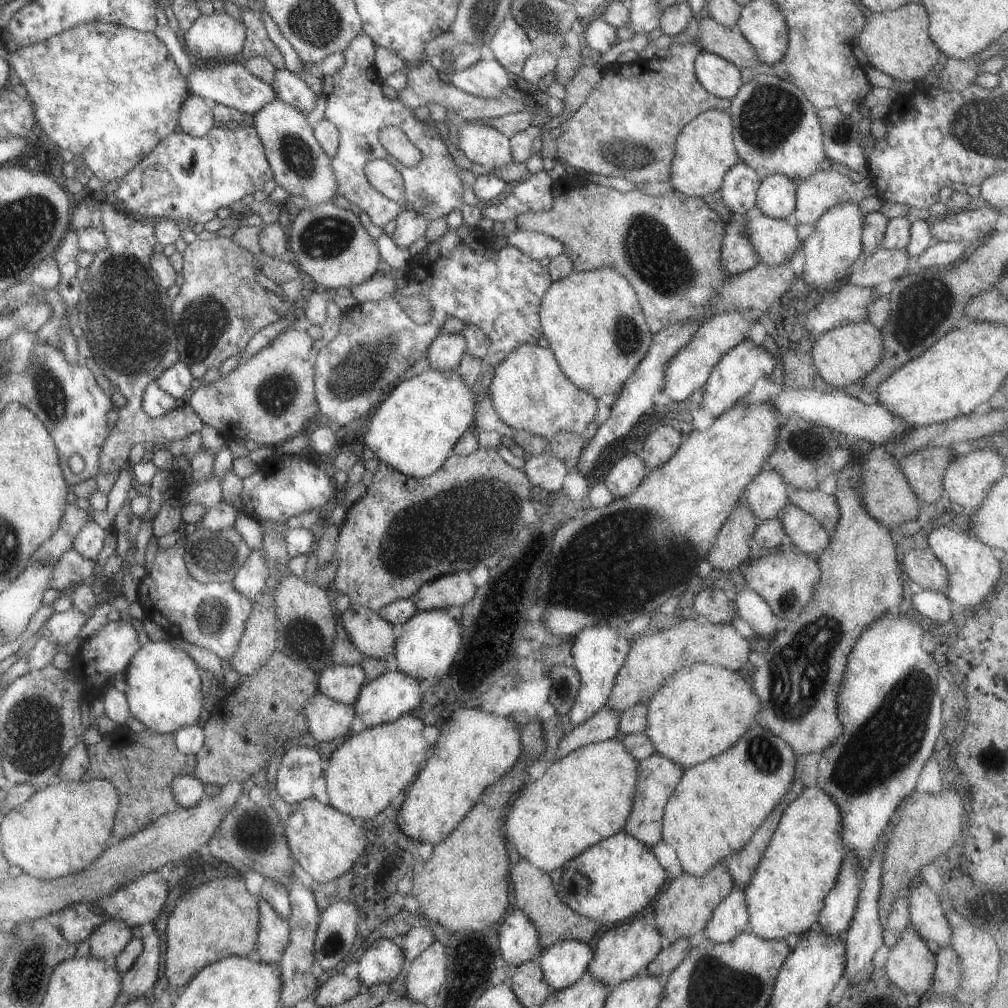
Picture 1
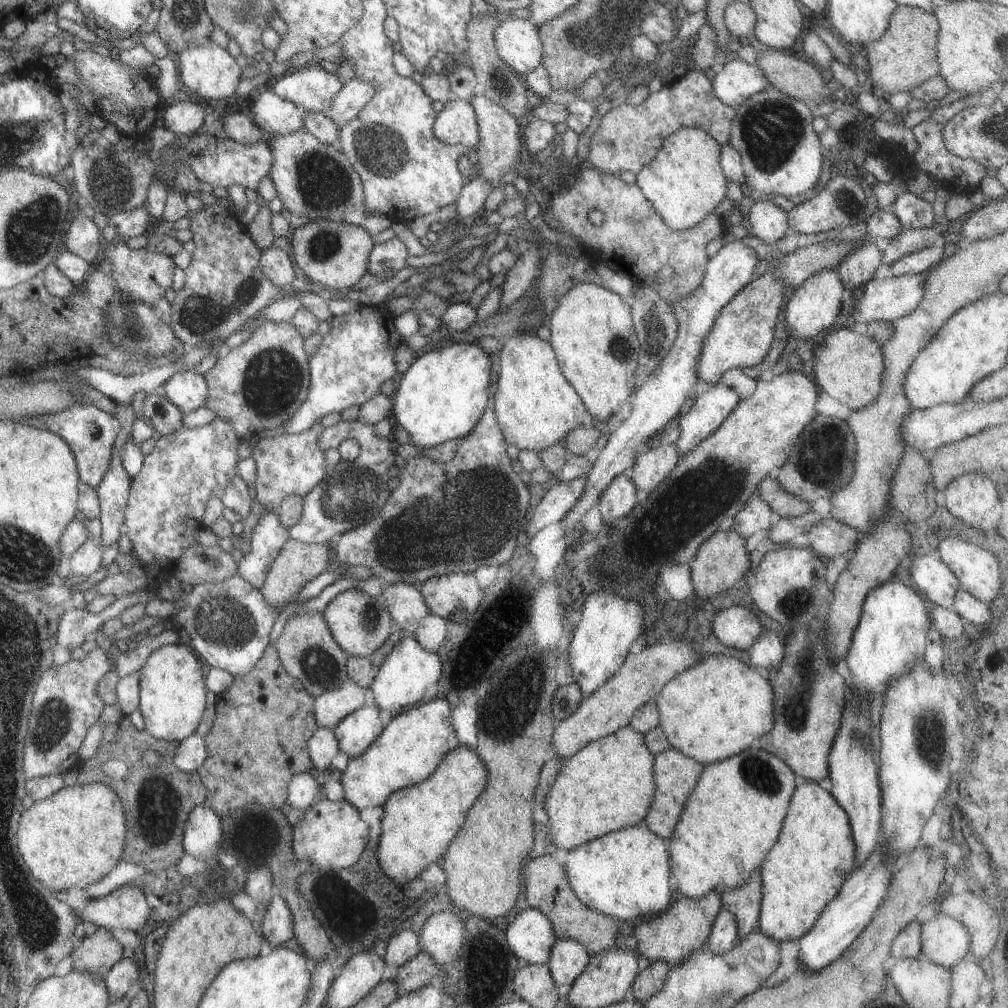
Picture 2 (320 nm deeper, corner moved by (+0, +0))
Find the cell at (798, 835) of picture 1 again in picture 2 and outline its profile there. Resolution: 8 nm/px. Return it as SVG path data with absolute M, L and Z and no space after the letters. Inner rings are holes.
M799 781L791 795L781 830L775 844L767 851L759 866L760 889L762 892L758 931L767 938L776 940L797 940L815 924L822 908L835 898L843 881L854 866L854 844L849 821L835 799L811 781Z

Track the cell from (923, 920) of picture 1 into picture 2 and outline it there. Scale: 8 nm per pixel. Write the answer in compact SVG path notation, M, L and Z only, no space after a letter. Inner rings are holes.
M937 913L920 924L920 947L923 958L949 970L955 963L968 958L970 936L960 922Z

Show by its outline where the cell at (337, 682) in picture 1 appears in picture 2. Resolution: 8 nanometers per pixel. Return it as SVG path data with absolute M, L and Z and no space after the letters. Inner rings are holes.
M347 680L313 699L312 715L317 727L333 730L365 700L365 689Z

